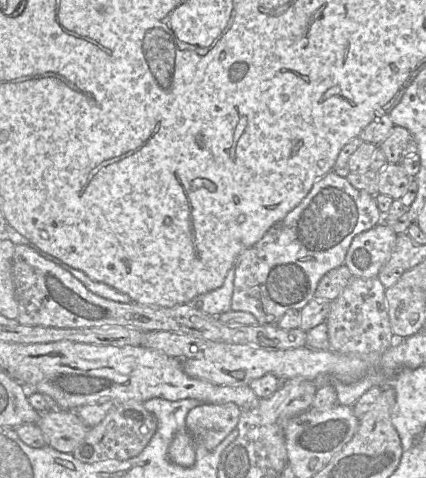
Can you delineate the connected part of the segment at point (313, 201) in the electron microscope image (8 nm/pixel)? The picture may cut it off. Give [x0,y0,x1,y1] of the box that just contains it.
[231,172,382,325]

